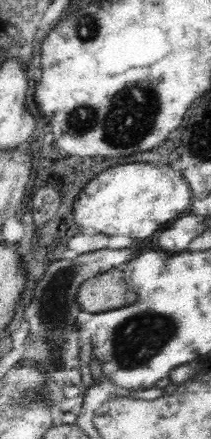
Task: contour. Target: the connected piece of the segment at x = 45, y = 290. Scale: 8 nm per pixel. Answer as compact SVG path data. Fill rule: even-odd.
M102 248L92 252L84 252L78 254L75 259L60 259L55 261L54 265L46 271L46 275L42 277L42 281L36 287L34 298L24 311L23 320L28 322L28 336L26 337L26 347L24 347L24 355L19 362L22 368L38 368L45 375L45 380L39 385L39 397L43 399L43 403L47 407L58 407L62 413L70 413L70 411L80 411L83 404L83 389L76 397L66 397L64 389L66 387L81 387L82 371L80 371L80 325L78 325L78 315L83 311L79 305L78 295L79 287L91 277L104 273L109 269L120 267L124 262L132 259L134 250L131 248L111 249Z

